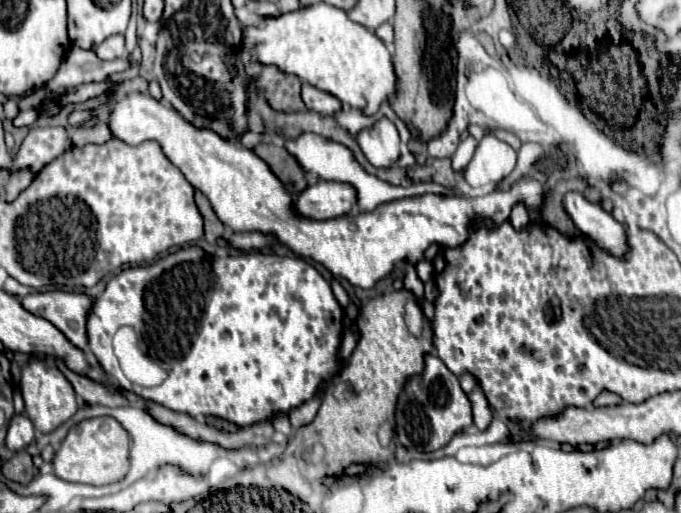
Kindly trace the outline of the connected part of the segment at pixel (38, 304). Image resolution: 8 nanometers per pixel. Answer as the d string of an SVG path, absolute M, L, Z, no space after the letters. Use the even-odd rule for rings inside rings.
M69 291L31 293L21 303L27 311L33 311L33 315L49 319L73 345L87 349L87 315L93 307L93 299L89 295Z

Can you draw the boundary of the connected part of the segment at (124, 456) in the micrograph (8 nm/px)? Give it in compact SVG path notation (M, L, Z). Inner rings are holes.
M113 417L85 419L71 427L61 449L53 459L55 475L65 481L89 483L89 485L109 485L121 481L129 471L129 433Z

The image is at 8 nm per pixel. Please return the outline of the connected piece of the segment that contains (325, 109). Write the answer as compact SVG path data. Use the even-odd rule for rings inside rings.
M303 83L301 97L303 97L305 107L319 115L335 115L341 109L339 99L333 99L333 95L325 95L325 91L317 91L317 87L309 83Z

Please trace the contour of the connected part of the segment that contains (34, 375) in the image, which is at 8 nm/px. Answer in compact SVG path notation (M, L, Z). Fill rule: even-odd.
M31 359L29 365L23 367L21 395L25 401L27 417L31 419L35 429L39 429L41 433L55 431L61 423L65 423L77 411L73 385L65 379L65 375L57 367L51 367L47 365L47 361L41 361L41 359Z

